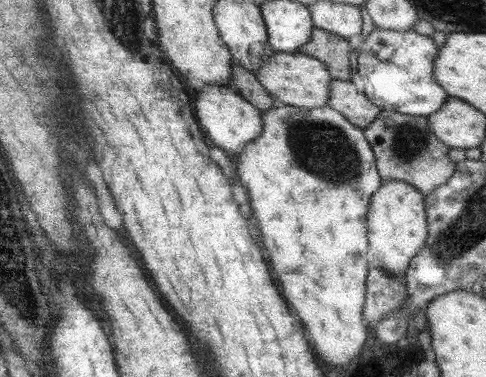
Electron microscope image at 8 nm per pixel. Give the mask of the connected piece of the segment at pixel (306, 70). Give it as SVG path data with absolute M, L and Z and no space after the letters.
M297 51L295 53L273 52L270 60L262 63L255 73L267 91L283 104L300 108L318 108L327 106L330 100L332 77L329 68L319 58Z

